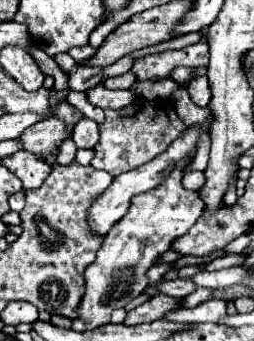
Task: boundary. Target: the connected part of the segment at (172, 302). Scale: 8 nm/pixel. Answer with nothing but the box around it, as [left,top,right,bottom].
[124,294,178,324]

